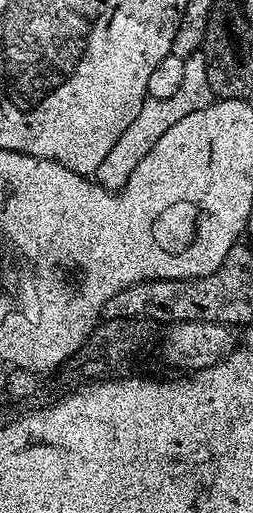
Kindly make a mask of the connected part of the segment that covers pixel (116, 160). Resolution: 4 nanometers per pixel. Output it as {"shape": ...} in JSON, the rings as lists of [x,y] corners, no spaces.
{"shape":[[[204,52],[192,53],[185,58],[183,83],[179,86],[179,91],[175,91],[175,95],[171,95],[171,99],[155,99],[154,97],[146,99],[143,107],[139,107],[139,115],[135,115],[135,123],[131,123],[131,127],[127,127],[127,131],[117,140],[115,147],[111,147],[111,151],[107,151],[107,159],[103,159],[103,163],[99,163],[95,174],[96,181],[105,189],[114,191],[124,189],[127,179],[131,179],[131,171],[135,171],[135,167],[139,167],[143,155],[147,155],[147,151],[151,151],[151,147],[155,147],[155,143],[159,139],[163,139],[163,131],[167,131],[167,127],[171,127],[176,121],[183,119],[183,115],[191,115],[191,111],[199,111],[203,107],[212,105],[214,100],[211,87],[207,83]]]}

